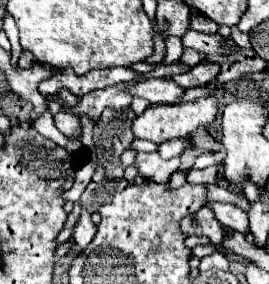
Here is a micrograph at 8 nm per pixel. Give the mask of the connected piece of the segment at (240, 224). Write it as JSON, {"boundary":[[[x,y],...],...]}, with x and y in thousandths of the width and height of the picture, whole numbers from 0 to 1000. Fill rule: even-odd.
{"boundary":[[[784,704],[784,711],[777,711],[777,732],[792,739],[799,768],[807,768],[829,796],[911,824],[918,796],[926,796],[926,775],[918,775],[918,754],[911,754],[888,725],[851,718],[851,711],[799,711],[799,704]]]}

